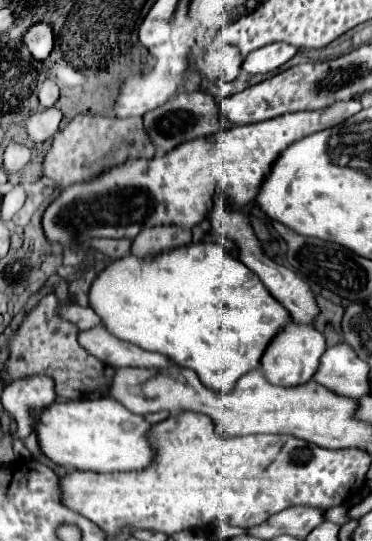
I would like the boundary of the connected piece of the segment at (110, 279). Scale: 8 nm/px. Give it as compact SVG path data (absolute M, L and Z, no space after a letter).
M192 243L192 245L186 245L186 249L176 249L174 253L166 253L166 257L158 257L158 261L150 261L150 265L140 265L140 261L134 261L134 257L126 255L118 261L114 261L112 265L108 265L92 283L90 287L90 307L96 309L96 313L102 317L102 321L106 321L106 329L116 335L118 339L122 341L128 341L128 343L134 343L146 351L158 351L166 357L170 357L176 365L180 367L188 367L192 371L198 373L200 381L210 387L210 389L216 389L220 393L230 393L234 387L236 387L236 381L240 377L244 377L248 371L256 371L260 369L262 365L262 355L266 351L266 347L272 343L272 339L292 321L290 313L266 291L266 287L262 285L262 281L258 279L256 273L252 273L242 261L230 257L218 243Z

